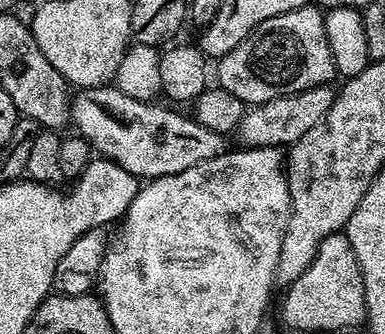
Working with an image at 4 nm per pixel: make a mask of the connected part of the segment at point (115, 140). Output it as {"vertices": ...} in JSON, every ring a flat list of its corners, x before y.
{"vertices":[[113,84,102,85,95,89,82,89,73,98,70,115,77,132,90,144,91,150,99,158,114,161,124,171,139,179,153,179,155,177,167,177,176,175,180,171,188,171,188,167,196,167,208,159,216,159,227,152,227,138,223,134,204,127,193,116,177,113,177,108,167,107,165,104,151,103,132,99,132,95,124,95,124,91]]}

